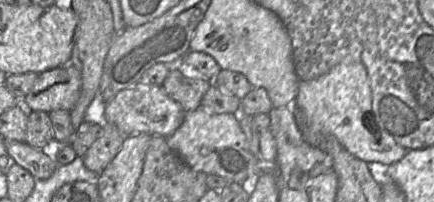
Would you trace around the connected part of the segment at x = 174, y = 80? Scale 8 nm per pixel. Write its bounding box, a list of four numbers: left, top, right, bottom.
[161,70,211,112]

